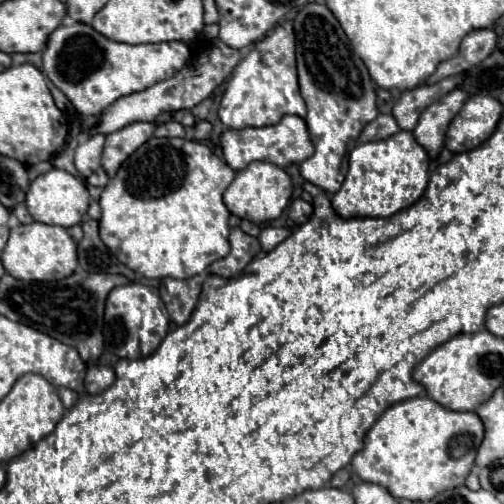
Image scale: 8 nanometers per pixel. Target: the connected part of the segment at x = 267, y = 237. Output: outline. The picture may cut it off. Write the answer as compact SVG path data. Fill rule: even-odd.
M263 227L261 235L259 235L259 243L261 243L261 249L267 253L267 251L275 249L287 237L289 237L289 229L283 229L283 227Z

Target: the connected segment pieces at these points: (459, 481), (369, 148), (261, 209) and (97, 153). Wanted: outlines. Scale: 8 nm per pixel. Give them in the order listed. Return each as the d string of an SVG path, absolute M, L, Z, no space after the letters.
M419 395L401 403L391 405L377 423L369 429L365 437L365 447L359 451L353 461L351 469L367 483L383 485L391 491L397 499L413 499L413 501L429 501L441 491L459 487L465 483L473 463L475 453L483 441L483 423L477 413L459 413L441 407L437 401L433 401L427 395Z
M397 131L389 139L383 141L371 141L357 145L349 155L349 171L341 185L341 189L331 197L333 211L343 217L389 217L397 211L413 205L421 195L425 193L425 183L429 181L429 157L427 151L415 141L411 131Z
M257 161L237 173L237 177L233 179L233 183L227 187L223 195L223 203L227 205L229 213L239 219L247 219L253 223L265 223L265 221L277 219L283 213L283 209L287 207L291 199L291 193L293 193L291 179L281 167L273 163Z
M93 135L75 149L75 167L83 179L87 179L95 169L101 167L103 143L105 135Z

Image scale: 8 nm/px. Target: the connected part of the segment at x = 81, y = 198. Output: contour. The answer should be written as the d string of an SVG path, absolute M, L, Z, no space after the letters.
M53 167L49 173L45 175L39 175L31 187L29 187L29 193L27 193L27 209L31 213L31 217L39 223L47 223L47 225L59 225L59 227L73 227L81 221L81 217L87 213L87 207L89 207L89 191L85 187L85 181L63 171L63 169L57 169Z

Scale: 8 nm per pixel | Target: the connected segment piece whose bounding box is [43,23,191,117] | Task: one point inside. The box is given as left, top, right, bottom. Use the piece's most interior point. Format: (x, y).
(92, 71)

